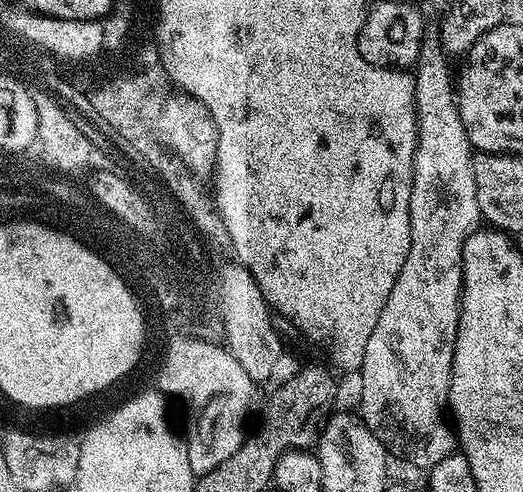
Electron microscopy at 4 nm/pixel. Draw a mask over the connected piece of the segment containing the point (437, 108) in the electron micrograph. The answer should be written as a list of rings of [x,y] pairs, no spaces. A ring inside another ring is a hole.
[[[436,37],[425,38],[420,47],[420,56],[414,64],[416,80],[416,152],[412,158],[412,188],[410,189],[410,253],[406,253],[406,261],[394,281],[394,289],[390,289],[390,297],[382,309],[382,317],[378,317],[378,325],[374,325],[374,333],[370,333],[370,341],[366,341],[366,353],[362,357],[362,365],[358,368],[361,383],[361,399],[358,414],[362,422],[378,437],[378,441],[388,450],[393,460],[401,459],[412,467],[432,468],[438,461],[451,455],[458,447],[453,424],[450,422],[448,405],[448,390],[452,380],[452,362],[454,361],[454,345],[458,333],[458,317],[460,316],[460,290],[462,289],[462,249],[466,237],[481,226],[478,197],[475,196],[475,177],[472,168],[474,148],[468,140],[466,125],[462,125],[462,117],[456,108],[457,92],[454,90],[454,75],[448,69],[449,60],[446,58],[440,40]]]

